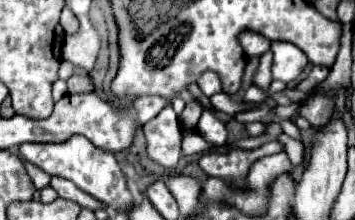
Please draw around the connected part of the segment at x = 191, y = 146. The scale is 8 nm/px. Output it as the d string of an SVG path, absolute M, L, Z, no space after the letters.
M191 134L191 136L187 136L187 138L183 140L183 154L185 154L185 156L203 154L203 152L207 152L207 150L211 150L211 148L215 148L215 144L207 142L207 140L205 140L203 136L199 136L199 134Z

